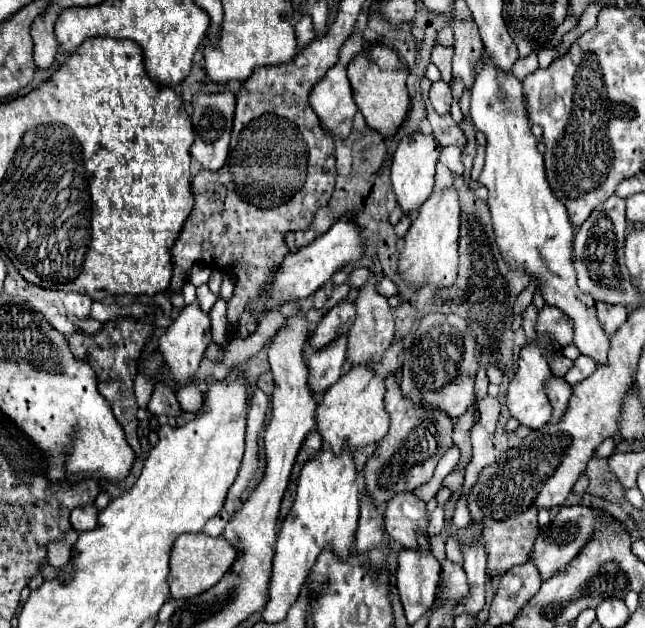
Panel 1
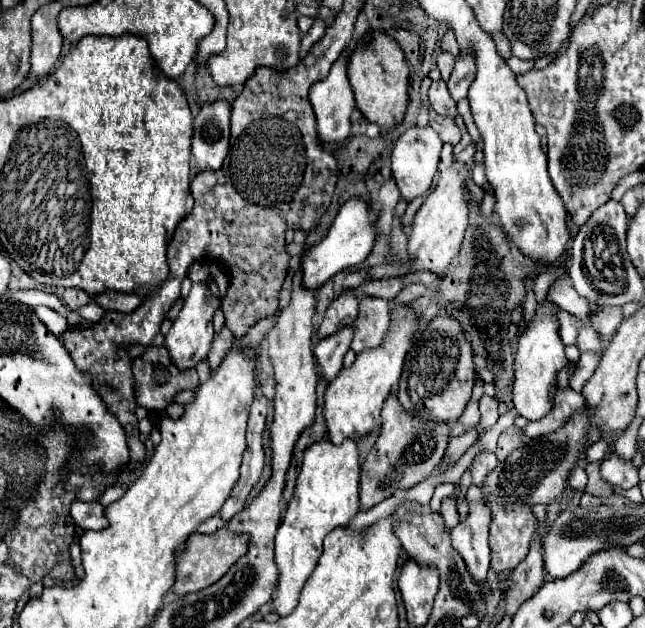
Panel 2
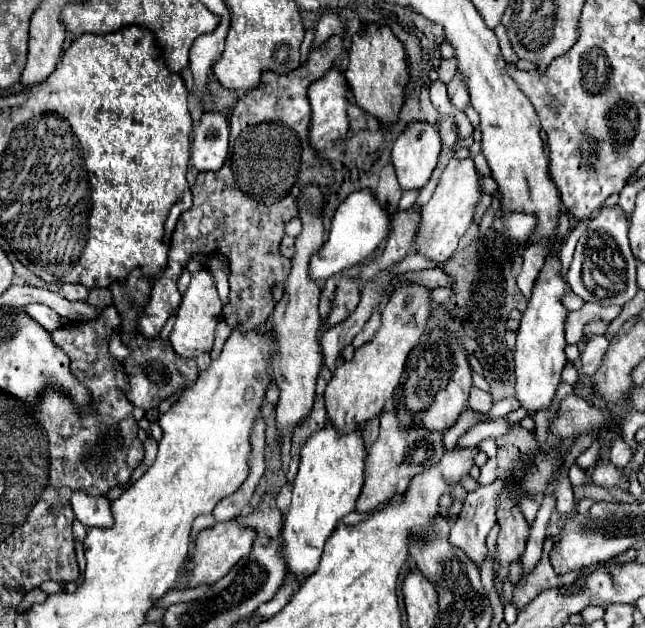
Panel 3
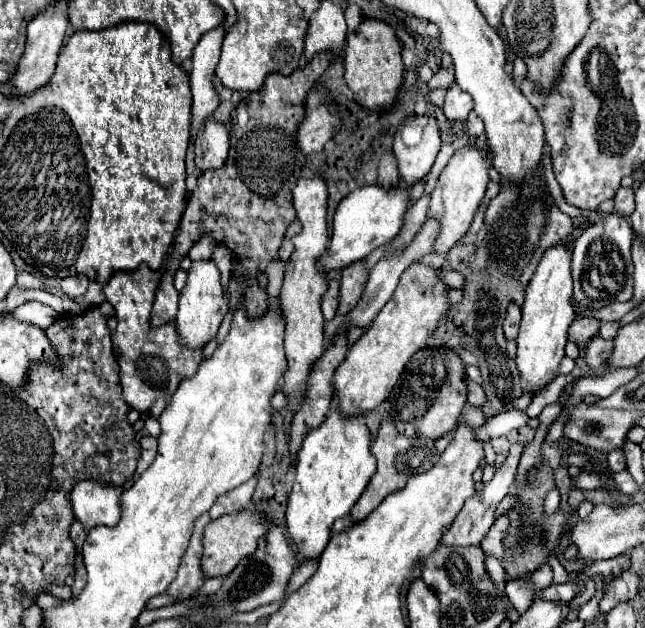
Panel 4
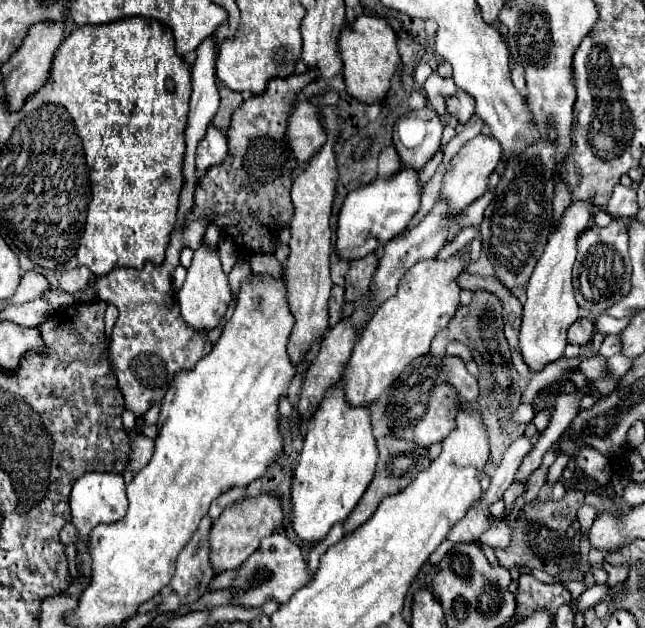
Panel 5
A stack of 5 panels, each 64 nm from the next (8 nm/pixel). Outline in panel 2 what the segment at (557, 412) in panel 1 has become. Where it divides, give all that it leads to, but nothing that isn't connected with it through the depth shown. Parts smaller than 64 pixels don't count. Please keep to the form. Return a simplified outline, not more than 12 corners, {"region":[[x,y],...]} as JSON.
{"region":[[556,388],[546,418],[522,428],[526,438],[554,432],[584,406],[572,388]]}

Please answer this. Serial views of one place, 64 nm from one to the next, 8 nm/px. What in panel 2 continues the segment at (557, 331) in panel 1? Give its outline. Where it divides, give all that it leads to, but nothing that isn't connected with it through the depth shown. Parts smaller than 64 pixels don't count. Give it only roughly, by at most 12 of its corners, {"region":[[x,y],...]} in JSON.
{"region":[[556,312],[560,340],[576,344],[580,320],[564,312]]}

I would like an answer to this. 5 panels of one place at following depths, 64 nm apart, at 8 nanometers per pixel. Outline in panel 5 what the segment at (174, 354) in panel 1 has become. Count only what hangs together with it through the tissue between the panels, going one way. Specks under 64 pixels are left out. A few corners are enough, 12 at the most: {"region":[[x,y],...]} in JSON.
{"region":[[194,252],[178,306],[184,324],[208,332],[230,306],[218,252]]}

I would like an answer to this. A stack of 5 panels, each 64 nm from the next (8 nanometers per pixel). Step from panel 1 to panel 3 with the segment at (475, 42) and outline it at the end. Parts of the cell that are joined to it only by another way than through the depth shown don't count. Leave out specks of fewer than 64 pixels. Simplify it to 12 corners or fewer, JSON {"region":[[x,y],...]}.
{"region":[[458,70],[448,82],[448,96],[458,110],[470,104],[464,76]]}

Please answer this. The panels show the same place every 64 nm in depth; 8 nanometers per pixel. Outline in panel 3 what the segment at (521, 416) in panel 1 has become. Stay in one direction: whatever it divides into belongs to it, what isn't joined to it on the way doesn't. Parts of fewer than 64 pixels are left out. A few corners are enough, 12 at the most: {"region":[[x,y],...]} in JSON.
{"region":[[548,256],[516,338],[516,400],[552,404],[566,366],[560,258]]}

